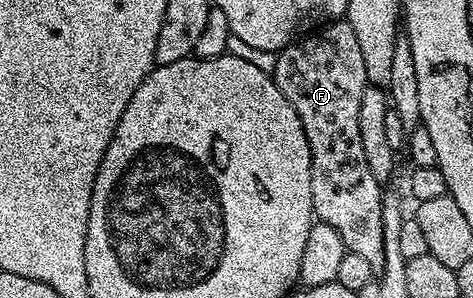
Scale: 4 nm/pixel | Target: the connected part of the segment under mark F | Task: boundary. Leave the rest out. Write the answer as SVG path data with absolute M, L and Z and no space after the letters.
M340 19L300 36L279 50L273 76L281 95L285 95L293 111L297 111L301 127L305 127L305 139L311 152L309 191L313 199L312 214L322 224L333 227L337 235L341 235L341 243L345 243L348 253L362 255L364 259L369 259L369 267L382 270L385 263L384 186L373 179L373 173L365 163L365 151L361 147L357 110L361 107L361 95L369 82L365 59L361 59L361 43L357 43L353 27L346 19Z

